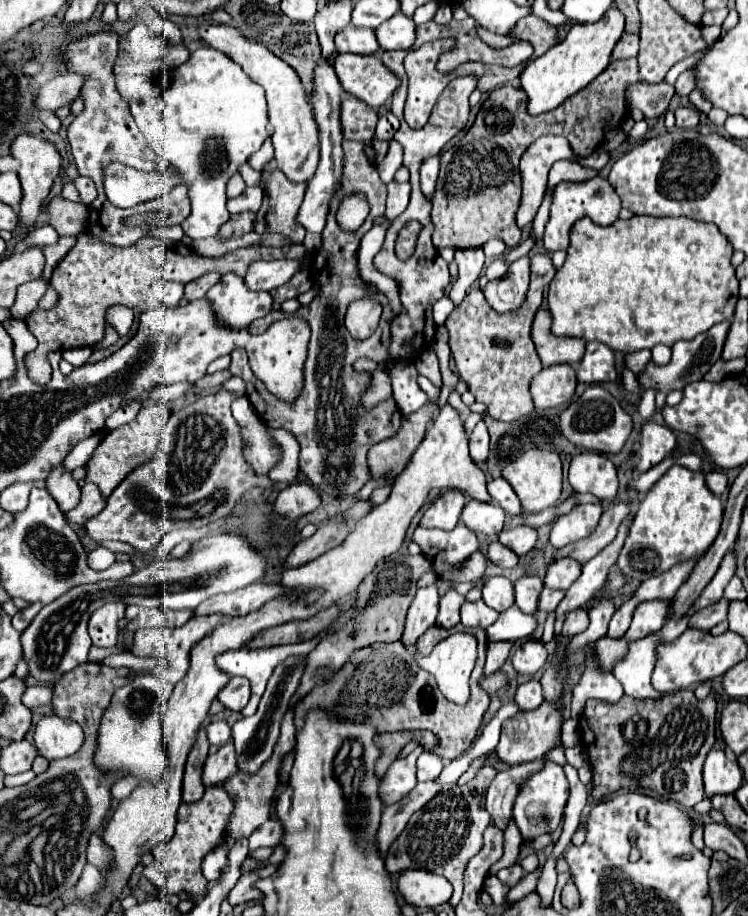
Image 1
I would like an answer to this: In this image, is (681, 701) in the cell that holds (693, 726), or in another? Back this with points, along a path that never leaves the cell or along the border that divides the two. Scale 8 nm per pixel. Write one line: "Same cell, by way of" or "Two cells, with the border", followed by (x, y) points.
Same cell, by way of (693, 712)

